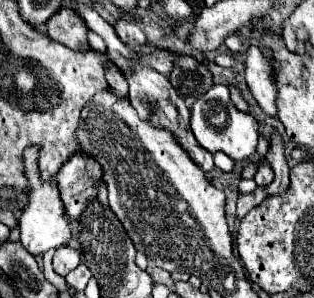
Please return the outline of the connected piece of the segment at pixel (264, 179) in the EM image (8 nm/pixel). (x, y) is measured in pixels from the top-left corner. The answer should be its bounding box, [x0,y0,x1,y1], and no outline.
[255,164,273,186]

